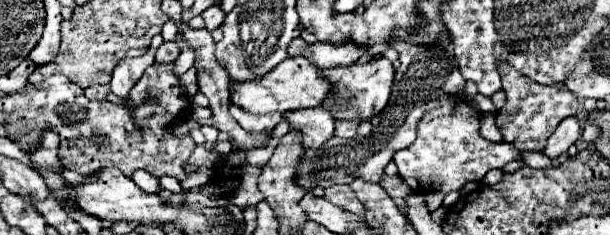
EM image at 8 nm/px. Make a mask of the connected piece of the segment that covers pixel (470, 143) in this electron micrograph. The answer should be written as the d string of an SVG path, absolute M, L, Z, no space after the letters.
M460 94L442 96L438 100L438 108L434 108L434 110L430 110L430 112L426 112L422 116L418 132L428 132L428 134L418 136L414 140L414 144L410 144L408 148L396 152L396 156L394 156L394 162L398 166L398 174L412 188L412 192L416 192L418 188L422 192L444 192L444 194L448 194L452 190L462 190L464 184L482 180L488 170L502 168L508 162L520 158L520 152L512 144L508 144L508 142L494 144L494 142L488 142L486 138L482 138L482 134L480 134L480 118L482 118L482 114L476 108L472 108L468 104L468 100L464 96L460 96Z

